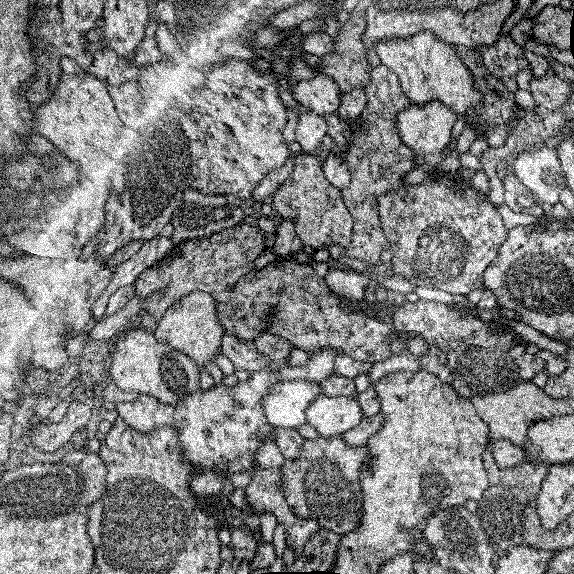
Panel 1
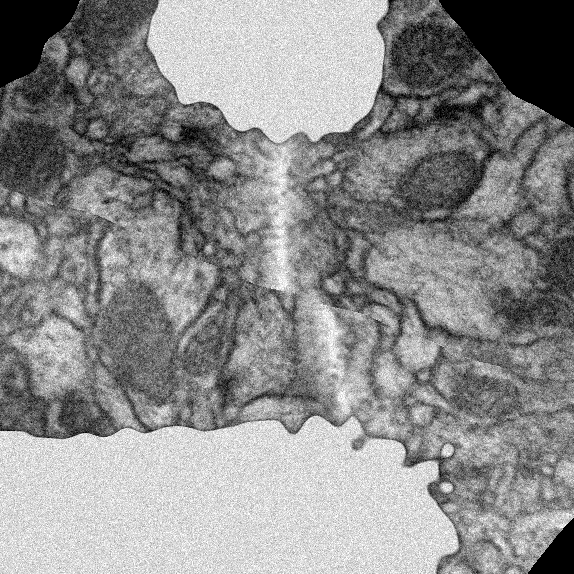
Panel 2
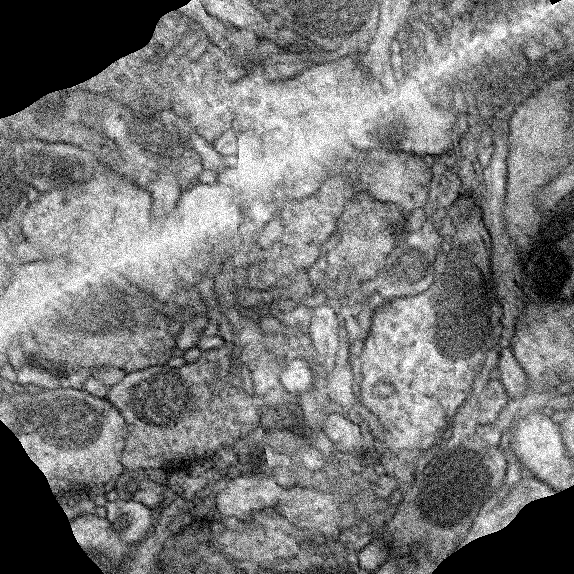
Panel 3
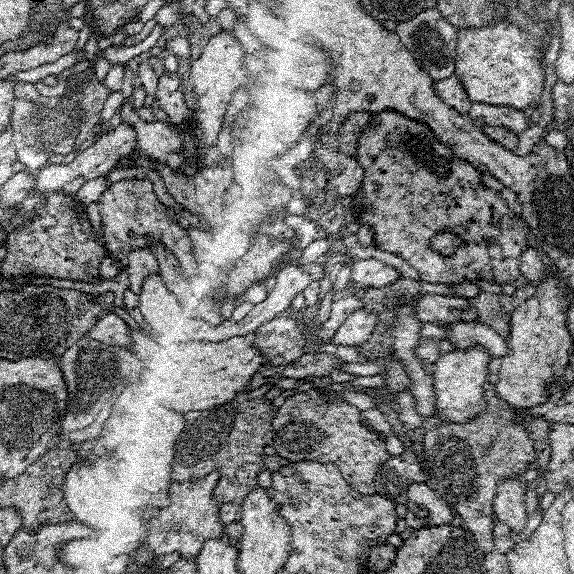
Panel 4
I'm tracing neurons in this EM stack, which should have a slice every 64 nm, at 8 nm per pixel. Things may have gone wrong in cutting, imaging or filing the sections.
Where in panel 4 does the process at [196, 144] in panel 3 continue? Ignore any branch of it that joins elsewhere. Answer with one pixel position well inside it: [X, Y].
[42, 320]

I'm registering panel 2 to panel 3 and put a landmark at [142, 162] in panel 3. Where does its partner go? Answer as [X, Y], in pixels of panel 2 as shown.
[489, 371]

